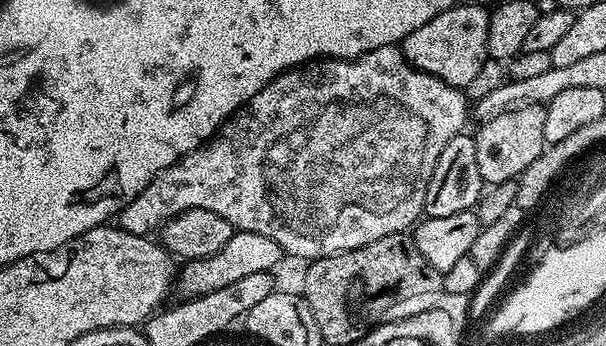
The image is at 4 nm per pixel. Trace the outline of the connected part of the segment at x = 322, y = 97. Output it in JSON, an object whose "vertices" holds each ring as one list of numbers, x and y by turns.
{"vertices":[[386,45,377,47,360,57,354,57,351,61,336,61,334,59,316,59,308,61,306,65,296,65,293,69,287,69,284,73,278,73,269,84,261,87,253,99,243,105,223,125,220,125,218,133,209,141,198,145,192,153,182,157,177,163,173,163,168,169,162,169,158,175,117,215,118,228,129,231,133,235,142,237,154,234,162,230,167,222,179,217,187,209,204,209,221,215,238,232,253,231,257,235,265,235,265,239,273,239,283,248,284,254,290,257,331,257,335,253,348,253,357,247,365,247,369,243,377,243,377,239,385,239,385,235,394,233,407,233,424,216,423,204,425,203,425,191,429,179,433,175,433,167,445,151,445,143,453,139,453,135,464,132,463,125,469,121,468,94,456,85,445,83,433,75,429,75,420,69,414,69,407,61,399,45]]}

